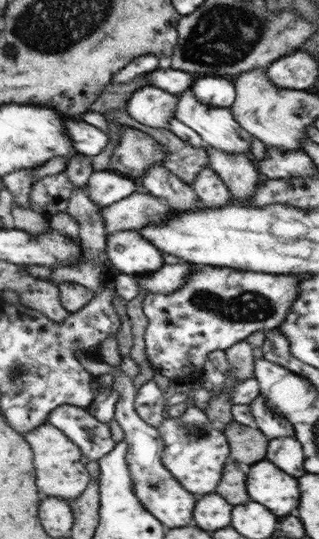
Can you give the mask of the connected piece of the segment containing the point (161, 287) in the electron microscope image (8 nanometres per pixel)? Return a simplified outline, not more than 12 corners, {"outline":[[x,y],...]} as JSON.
{"outline":[[164,264],[139,287],[168,295],[180,289],[193,265]]}

